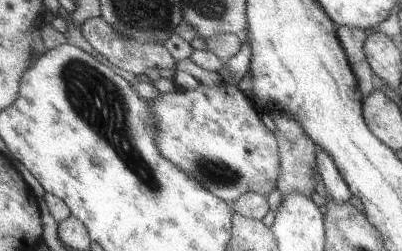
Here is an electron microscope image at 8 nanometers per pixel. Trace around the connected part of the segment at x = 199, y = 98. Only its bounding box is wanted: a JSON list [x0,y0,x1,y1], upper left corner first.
[148,82,281,201]

